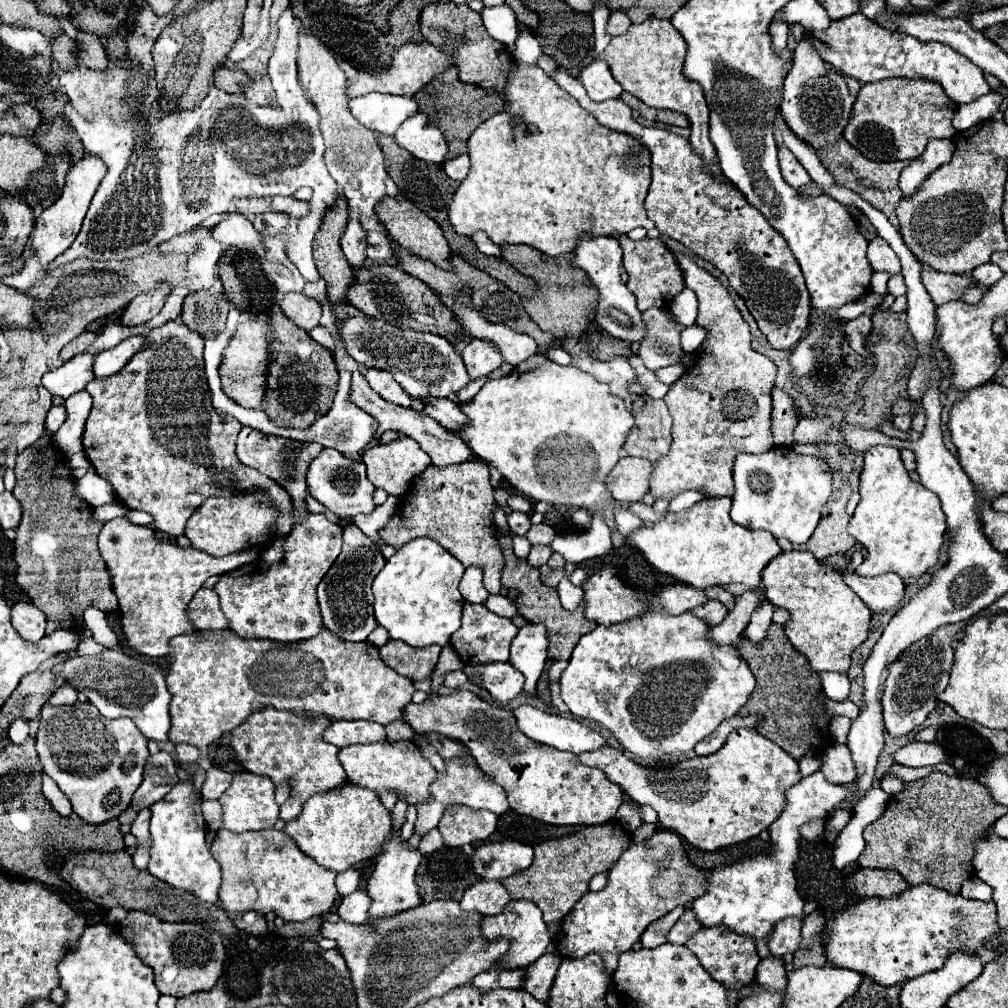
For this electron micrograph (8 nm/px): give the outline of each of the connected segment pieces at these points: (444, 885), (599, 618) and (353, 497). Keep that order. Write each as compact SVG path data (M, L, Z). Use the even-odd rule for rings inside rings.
M441 848L435 854L423 856L417 870L417 886L421 902L437 898L461 900L463 892L477 882L471 860L457 848Z
M605 566L593 574L585 586L585 616L597 624L617 624L645 612L649 598L641 590L627 588L615 574L613 566Z
M325 448L311 462L309 472L307 472L307 488L319 504L323 504L327 510L331 510L341 520L353 518L357 514L371 514L377 508L377 504L373 502L375 486L365 476L365 464L353 462L331 448Z

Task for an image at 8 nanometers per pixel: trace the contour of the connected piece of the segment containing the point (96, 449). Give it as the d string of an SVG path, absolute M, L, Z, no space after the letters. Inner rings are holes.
M167 322L145 334L143 348L113 376L95 378L85 388L93 398L93 408L85 424L83 446L89 462L101 478L113 484L121 504L131 510L147 512L155 518L153 528L177 538L185 530L189 516L211 496L239 496L253 486L271 494L281 516L275 520L275 538L287 536L297 522L293 518L293 498L271 478L247 468L235 454L237 434L241 424L231 418L221 418L211 406L207 378L203 370L203 338L185 324Z

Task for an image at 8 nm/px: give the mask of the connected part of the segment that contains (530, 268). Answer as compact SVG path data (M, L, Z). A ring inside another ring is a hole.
M501 244L501 252L503 252L503 260L507 264L511 264L515 270L519 270L523 276L531 278L539 286L539 294L535 294L531 298L531 302L529 302L529 298L521 298L523 308L539 324L539 328L543 332L553 334L555 348L561 346L565 342L565 338L577 336L589 326L589 322L595 314L595 308L597 308L599 292L591 286L585 272L573 268L573 264L571 264L573 254L549 258L543 252L527 246L527 244L515 244L515 246Z

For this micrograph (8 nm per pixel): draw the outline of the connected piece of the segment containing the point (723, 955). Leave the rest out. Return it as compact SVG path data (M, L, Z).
M717 926L717 928L701 928L699 932L695 932L687 942L685 948L689 948L699 962L705 966L705 970L717 980L721 982L727 990L737 990L737 986L749 984L755 976L755 968L759 964L759 956L757 956L757 946L755 940L749 936L741 936L725 926Z

